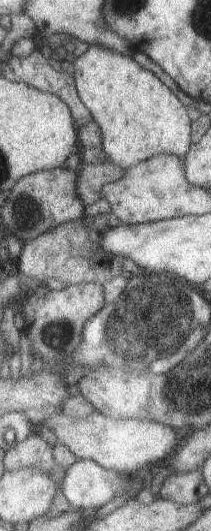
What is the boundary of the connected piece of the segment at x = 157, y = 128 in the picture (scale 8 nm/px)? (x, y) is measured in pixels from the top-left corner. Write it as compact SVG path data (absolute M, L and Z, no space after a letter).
M92 44L83 56L76 59L72 69L77 75L83 101L91 108L97 122L105 131L104 148L110 155L110 161L129 170L158 156L159 153L175 153L183 157L194 148L195 128L193 119L187 112L187 106L163 79L159 79L153 71L143 67L139 61L135 61L133 56L117 52L103 44Z

